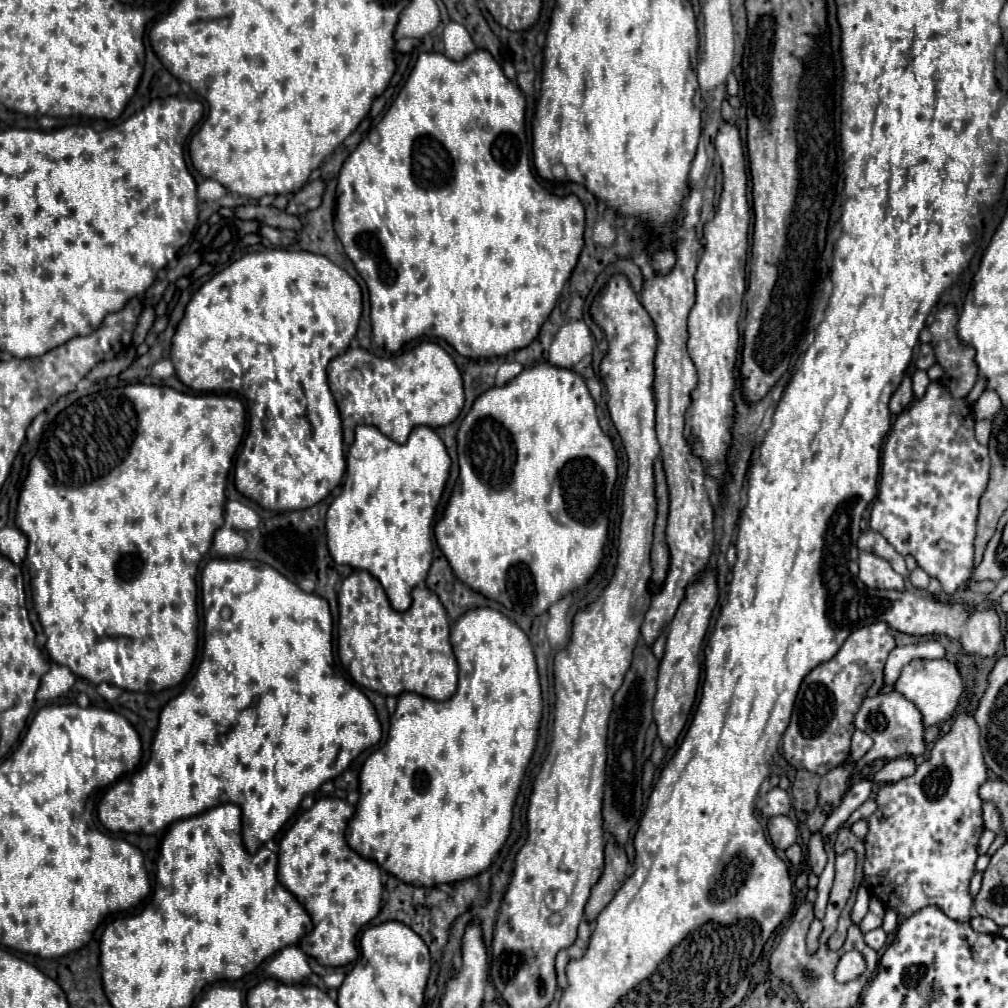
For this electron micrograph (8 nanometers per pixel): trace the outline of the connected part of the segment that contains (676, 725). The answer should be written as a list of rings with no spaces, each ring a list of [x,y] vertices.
[[[706,573],[698,583],[690,585],[686,589],[686,599],[678,607],[674,621],[668,627],[668,637],[666,637],[666,651],[664,659],[660,663],[660,673],[658,673],[658,691],[654,697],[654,721],[658,725],[658,739],[666,749],[676,745],[678,735],[682,733],[690,709],[696,699],[696,689],[700,681],[700,649],[702,641],[708,629],[708,621],[712,615],[712,609],[718,599],[718,589],[716,589],[716,573]]]

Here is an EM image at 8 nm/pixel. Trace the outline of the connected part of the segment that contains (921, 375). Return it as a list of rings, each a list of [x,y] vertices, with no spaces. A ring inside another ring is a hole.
[[[915,370],[913,373],[913,391],[916,399],[921,399],[930,383],[926,371]]]

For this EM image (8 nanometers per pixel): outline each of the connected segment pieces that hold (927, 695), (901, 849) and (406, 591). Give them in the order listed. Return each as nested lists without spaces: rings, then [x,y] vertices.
[[[912,659],[908,665],[904,665],[900,679],[896,681],[896,691],[900,691],[908,701],[912,701],[920,709],[924,725],[930,727],[940,725],[954,715],[964,693],[964,685],[966,683],[962,673],[948,659]]]
[[[964,713],[958,715],[950,733],[934,743],[930,757],[916,769],[912,777],[904,777],[878,789],[878,809],[868,817],[868,833],[864,837],[864,881],[870,889],[870,895],[880,897],[888,909],[898,911],[902,917],[910,917],[928,905],[936,905],[954,921],[970,921],[972,899],[968,889],[974,875],[974,863],[978,859],[978,839],[984,831],[982,799],[978,797],[978,789],[988,779],[978,737],[980,731],[976,721]]]
[[[372,425],[356,427],[356,439],[346,457],[346,481],[342,485],[342,493],[332,501],[326,513],[328,549],[338,565],[350,565],[352,569],[362,569],[376,577],[396,611],[406,611],[410,607],[412,589],[428,575],[432,563],[430,533],[448,475],[450,457],[434,429],[422,425],[412,431],[404,445],[398,445]]]

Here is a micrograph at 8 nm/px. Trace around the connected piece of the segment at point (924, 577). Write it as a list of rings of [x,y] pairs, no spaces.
[[[916,567],[916,569],[910,574],[910,581],[915,588],[926,589],[930,583],[930,577],[923,569]]]

